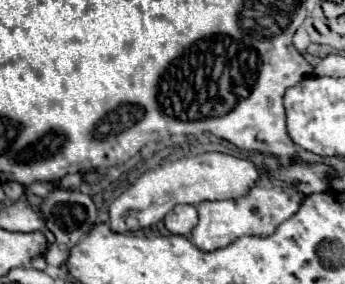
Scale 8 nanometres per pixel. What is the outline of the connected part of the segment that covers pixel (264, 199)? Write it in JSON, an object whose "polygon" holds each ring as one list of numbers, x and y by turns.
{"polygon":[[252,186,246,196,240,196,238,200,218,200,218,202,202,202,198,206,200,220,196,228,192,230,192,242,202,252,212,252,218,248,224,248,232,244,234,240,242,236,270,236,278,224,288,220,302,202,302,194,292,190,280,190,280,188,260,188]]}

